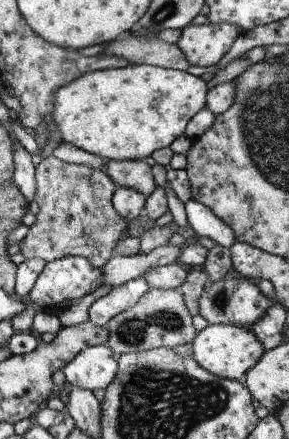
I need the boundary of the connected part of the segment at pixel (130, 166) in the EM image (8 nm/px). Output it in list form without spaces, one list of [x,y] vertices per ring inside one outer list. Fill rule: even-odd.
[[[142,159],[127,161],[106,161],[105,173],[115,182],[116,186],[130,188],[150,196],[157,187],[152,175],[151,166]]]

